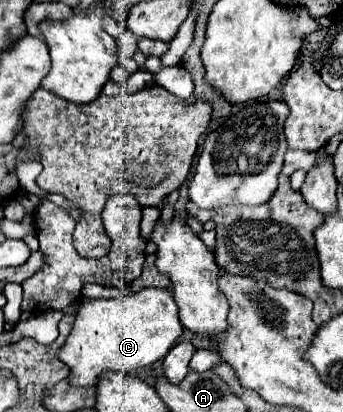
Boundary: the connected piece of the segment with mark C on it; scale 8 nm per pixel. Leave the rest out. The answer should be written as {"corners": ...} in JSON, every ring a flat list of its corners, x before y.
{"corners":[[143,288,111,300,85,300,75,316,73,330,59,350,59,360,69,368,69,380,75,386,95,386,101,372,115,370,133,374,165,358,179,342,183,326,177,316,173,292,163,288]]}

